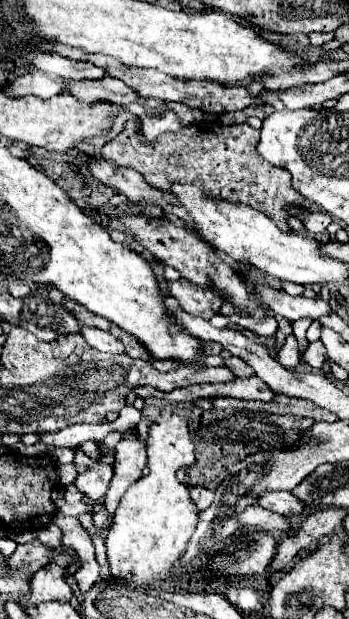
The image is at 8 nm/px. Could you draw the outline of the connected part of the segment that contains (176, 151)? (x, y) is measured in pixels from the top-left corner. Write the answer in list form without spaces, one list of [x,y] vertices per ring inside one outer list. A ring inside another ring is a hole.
[[[128,121],[122,133],[118,133],[110,143],[102,147],[102,155],[116,165],[138,171],[154,189],[168,193],[168,187],[172,187],[172,183],[196,185],[206,195],[212,195],[216,199],[232,199],[232,203],[252,205],[254,209],[272,217],[280,229],[292,233],[288,219],[294,215],[288,209],[302,209],[306,199],[294,191],[288,171],[260,157],[256,151],[258,141],[260,131],[248,123],[222,125],[218,121],[200,121],[182,127],[178,133],[164,133],[156,141],[144,143],[138,139],[136,123]]]

